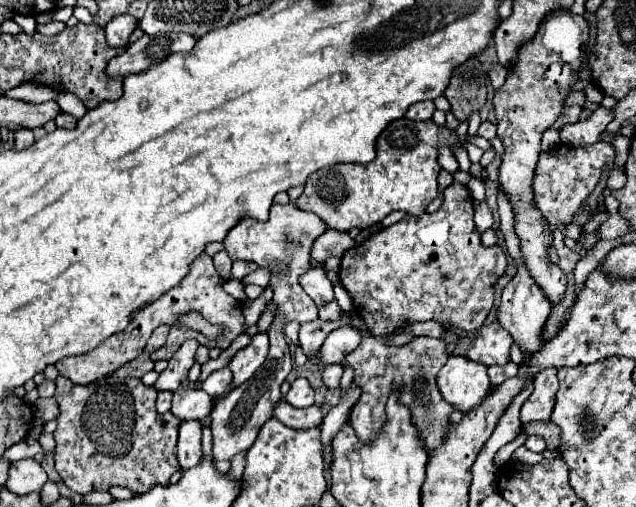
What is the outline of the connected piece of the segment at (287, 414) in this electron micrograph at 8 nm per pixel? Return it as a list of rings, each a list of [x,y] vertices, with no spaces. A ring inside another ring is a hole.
[[[279,401],[279,405],[275,407],[275,419],[279,419],[283,425],[295,427],[295,429],[311,429],[311,427],[319,427],[323,421],[321,409],[317,405],[311,405],[307,409],[295,409],[285,401]]]

